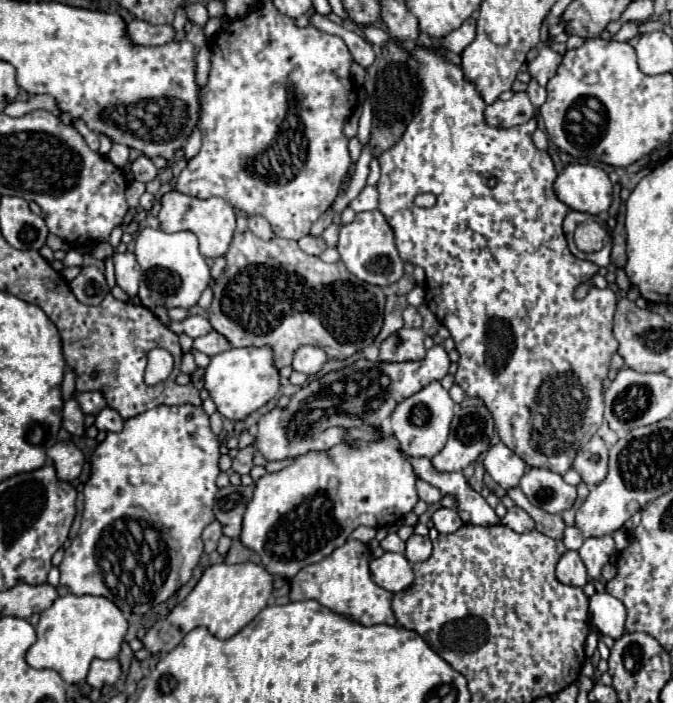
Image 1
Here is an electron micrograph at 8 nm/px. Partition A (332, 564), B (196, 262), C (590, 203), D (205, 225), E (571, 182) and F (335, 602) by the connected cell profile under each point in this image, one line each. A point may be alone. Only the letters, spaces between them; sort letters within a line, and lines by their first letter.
A F
B
C E
D

